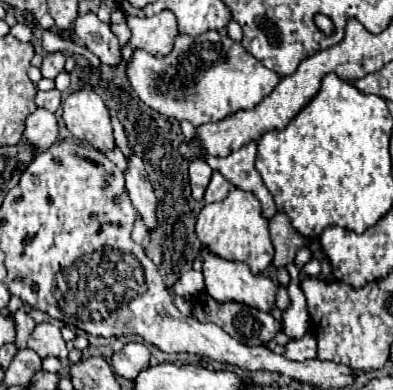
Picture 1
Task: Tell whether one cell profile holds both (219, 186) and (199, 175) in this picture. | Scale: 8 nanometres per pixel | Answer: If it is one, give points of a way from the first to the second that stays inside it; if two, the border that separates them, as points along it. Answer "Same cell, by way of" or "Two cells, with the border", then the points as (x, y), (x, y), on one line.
Two cells, with the border (203, 201), (206, 188), (208, 187), (208, 184), (210, 183), (213, 174), (213, 170)

